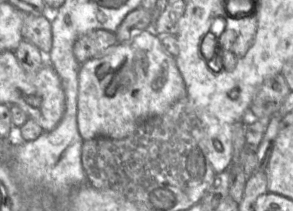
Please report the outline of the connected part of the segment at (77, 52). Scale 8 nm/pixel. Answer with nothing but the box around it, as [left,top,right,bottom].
[73,29,119,65]

